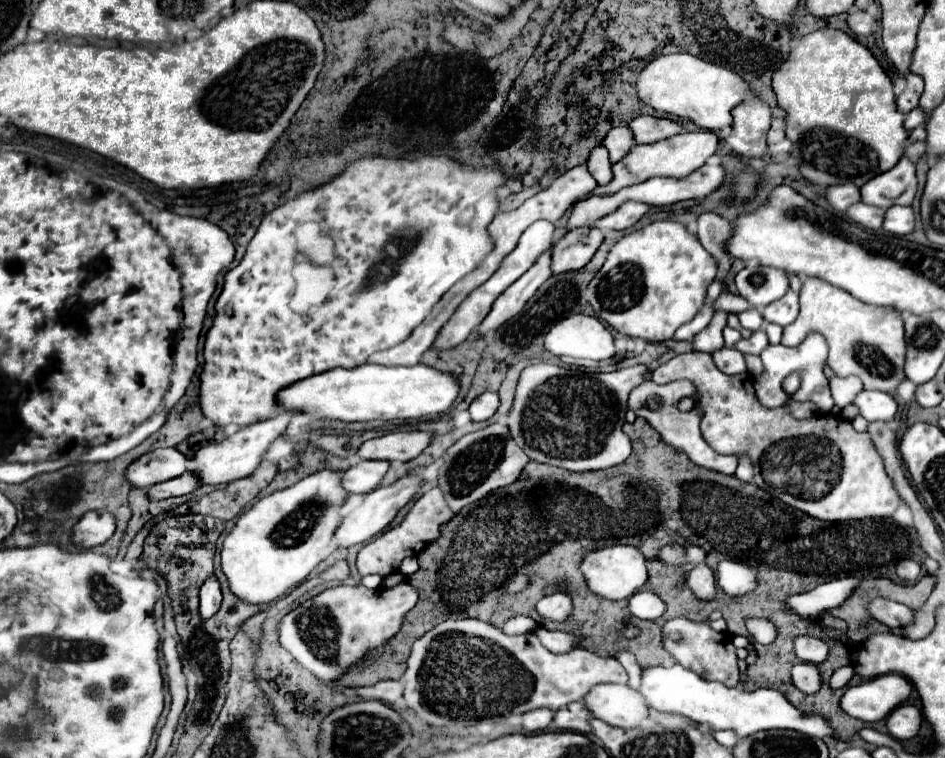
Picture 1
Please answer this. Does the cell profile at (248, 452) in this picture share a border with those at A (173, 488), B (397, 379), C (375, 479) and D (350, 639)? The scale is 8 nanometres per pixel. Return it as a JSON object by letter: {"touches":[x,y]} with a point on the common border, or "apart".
{"A":{"touches":[195,476]},"B":{"touches":[293,410]},"C":"apart","D":"apart"}

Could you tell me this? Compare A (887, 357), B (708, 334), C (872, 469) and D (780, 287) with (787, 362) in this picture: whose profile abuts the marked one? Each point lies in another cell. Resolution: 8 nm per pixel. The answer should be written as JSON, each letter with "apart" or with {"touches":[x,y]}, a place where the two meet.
{"A":{"touches":[806,336]},"B":"apart","C":{"touches":[759,401]},"D":"apart"}

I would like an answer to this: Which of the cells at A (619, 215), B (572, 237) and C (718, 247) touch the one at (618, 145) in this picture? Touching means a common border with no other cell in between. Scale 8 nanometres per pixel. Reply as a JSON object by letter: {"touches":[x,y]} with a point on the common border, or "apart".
{"A":"apart","B":"apart","C":"apart"}

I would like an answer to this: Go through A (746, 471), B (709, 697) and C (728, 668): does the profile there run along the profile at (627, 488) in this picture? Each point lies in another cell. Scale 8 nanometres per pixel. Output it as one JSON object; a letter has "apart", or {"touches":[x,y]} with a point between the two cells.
{"A":{"touches":[740,480]},"B":{"touches":[794,705]},"C":{"touches":[671,619]}}

